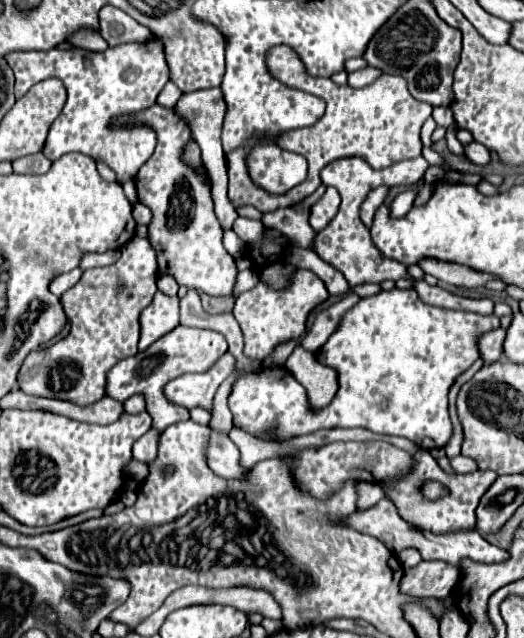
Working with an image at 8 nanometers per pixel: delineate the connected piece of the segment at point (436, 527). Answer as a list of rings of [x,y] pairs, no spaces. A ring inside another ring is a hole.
[[[418,450],[414,454],[414,462],[412,462],[410,470],[404,476],[390,478],[390,480],[382,482],[380,486],[382,486],[384,494],[396,504],[402,520],[406,520],[408,524],[414,524],[420,530],[428,530],[434,534],[444,534],[444,532],[450,534],[450,532],[462,532],[462,530],[476,528],[476,506],[478,506],[480,498],[484,496],[484,492],[494,482],[494,478],[496,478],[494,472],[484,472],[484,470],[476,470],[472,474],[448,474],[436,464],[436,458],[430,452]],[[422,480],[438,480],[444,486],[448,486],[450,494],[444,498],[438,498],[438,500],[426,500],[420,494]]]

